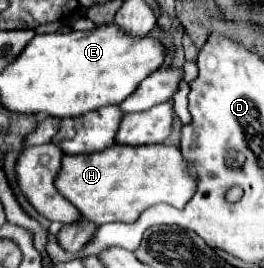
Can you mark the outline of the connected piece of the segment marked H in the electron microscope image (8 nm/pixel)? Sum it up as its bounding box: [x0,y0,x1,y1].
[55,145,197,227]

